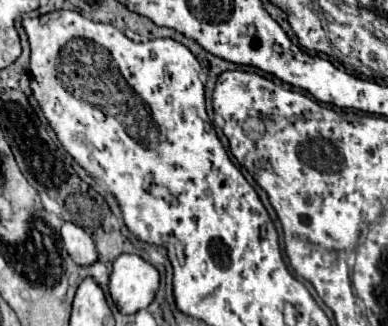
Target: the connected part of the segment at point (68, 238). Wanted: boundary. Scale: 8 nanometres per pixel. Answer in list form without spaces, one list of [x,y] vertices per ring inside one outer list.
[[[65,222],[61,228],[61,238],[63,238],[63,244],[65,244],[71,260],[77,266],[91,266],[99,260],[95,244],[83,228],[79,228],[71,222]]]

